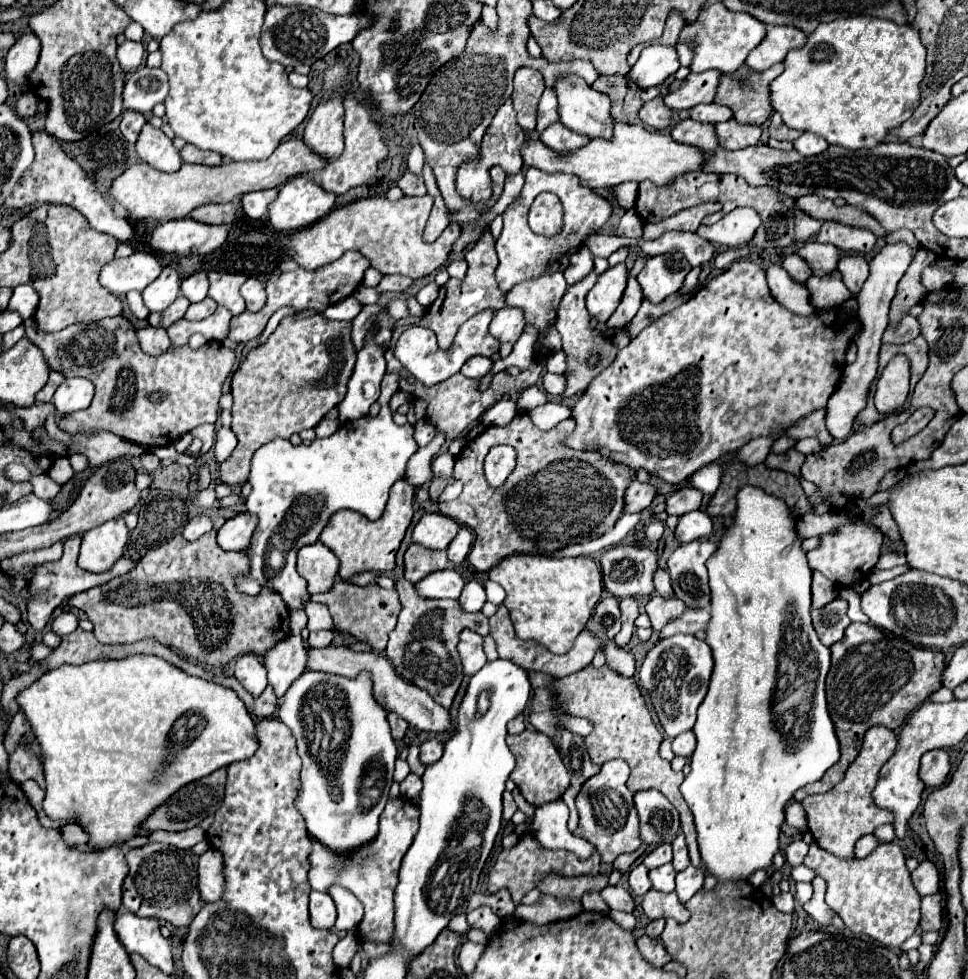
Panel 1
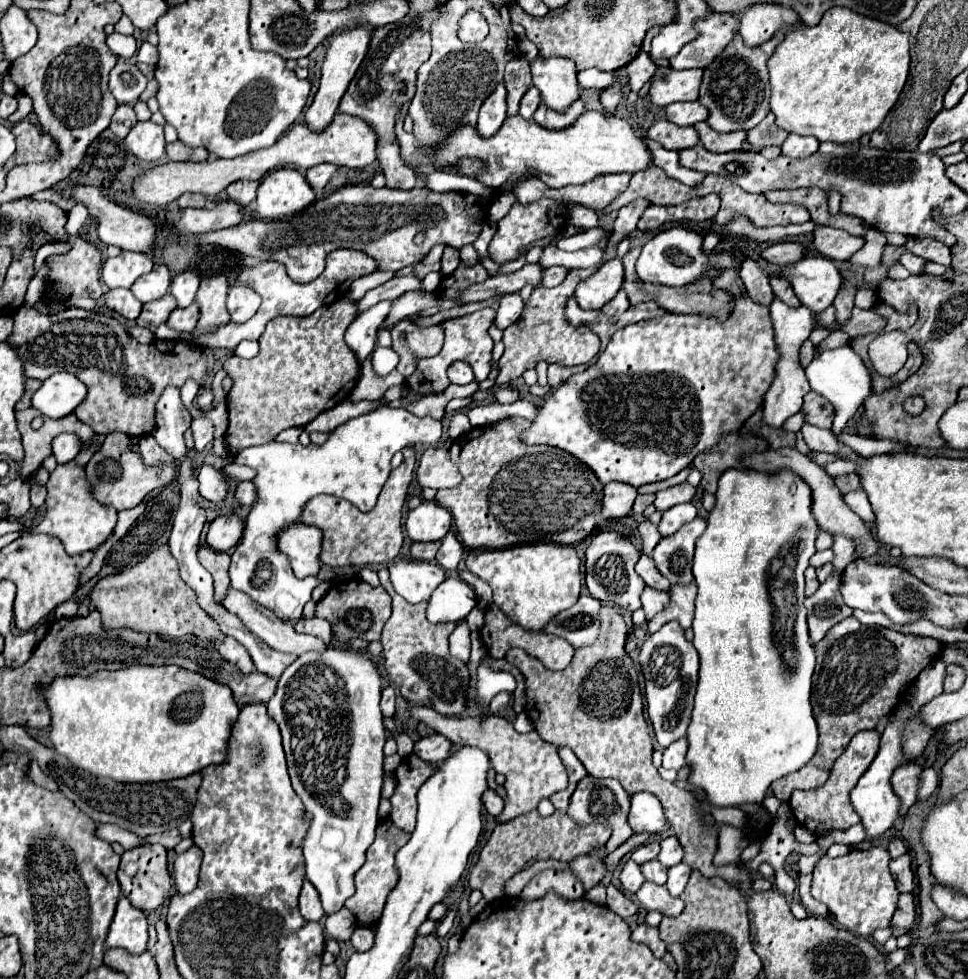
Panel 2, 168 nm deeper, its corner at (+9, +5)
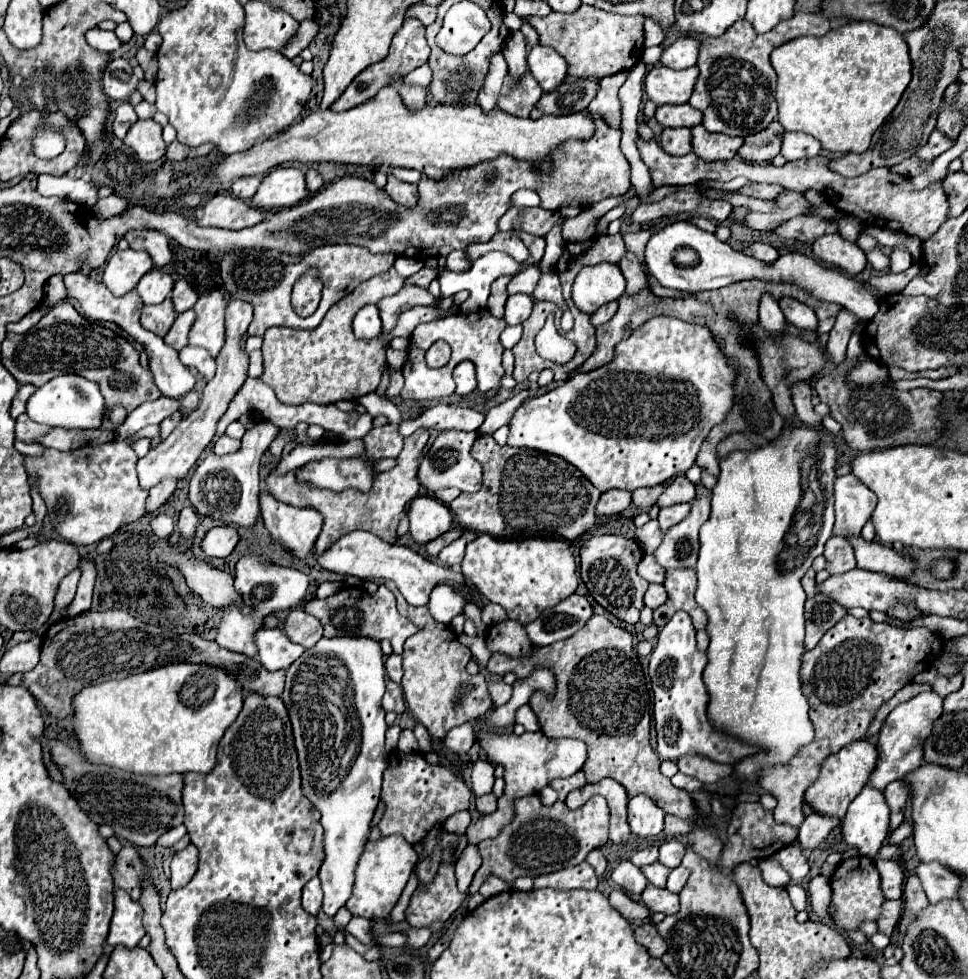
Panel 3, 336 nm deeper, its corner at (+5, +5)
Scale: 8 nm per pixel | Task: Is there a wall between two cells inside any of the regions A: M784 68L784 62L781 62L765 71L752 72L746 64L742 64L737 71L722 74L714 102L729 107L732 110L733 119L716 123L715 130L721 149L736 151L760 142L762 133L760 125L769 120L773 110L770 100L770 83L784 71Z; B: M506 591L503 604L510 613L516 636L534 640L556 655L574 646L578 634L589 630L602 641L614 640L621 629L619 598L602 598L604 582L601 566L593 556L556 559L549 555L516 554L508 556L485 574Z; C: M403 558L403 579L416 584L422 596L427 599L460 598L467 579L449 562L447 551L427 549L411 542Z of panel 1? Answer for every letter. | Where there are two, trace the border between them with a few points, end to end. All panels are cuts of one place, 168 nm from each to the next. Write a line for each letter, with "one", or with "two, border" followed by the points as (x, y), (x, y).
A: two, border (733, 119), (737, 122), (757, 124), (759, 126)
B: two, border (601, 599), (593, 608), (585, 624), (586, 628)
C: two, border (454, 567), (434, 570), (414, 583)

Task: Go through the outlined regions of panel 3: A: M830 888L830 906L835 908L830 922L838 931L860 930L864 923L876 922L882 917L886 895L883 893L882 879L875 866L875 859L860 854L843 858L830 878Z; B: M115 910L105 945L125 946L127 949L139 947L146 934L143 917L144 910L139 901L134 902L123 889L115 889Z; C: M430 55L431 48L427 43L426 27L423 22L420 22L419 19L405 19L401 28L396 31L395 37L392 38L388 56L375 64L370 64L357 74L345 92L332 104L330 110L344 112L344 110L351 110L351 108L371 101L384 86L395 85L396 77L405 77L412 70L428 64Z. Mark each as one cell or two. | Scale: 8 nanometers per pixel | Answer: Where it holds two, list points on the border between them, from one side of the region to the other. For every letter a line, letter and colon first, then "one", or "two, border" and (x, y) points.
A: one
B: one
C: one

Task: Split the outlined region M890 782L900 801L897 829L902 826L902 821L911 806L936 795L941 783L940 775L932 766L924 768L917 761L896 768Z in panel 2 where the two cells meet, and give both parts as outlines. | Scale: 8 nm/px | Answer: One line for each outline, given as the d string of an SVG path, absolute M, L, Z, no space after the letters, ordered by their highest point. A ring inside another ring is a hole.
M917 761L896 768L895 773L891 777L891 785L895 791L895 795L900 801L899 823L896 828L902 826L907 811L916 804L919 776L922 774L924 767Z
M924 768L919 776L917 799L916 802L928 800L931 796L936 795L940 785L940 775L932 768Z

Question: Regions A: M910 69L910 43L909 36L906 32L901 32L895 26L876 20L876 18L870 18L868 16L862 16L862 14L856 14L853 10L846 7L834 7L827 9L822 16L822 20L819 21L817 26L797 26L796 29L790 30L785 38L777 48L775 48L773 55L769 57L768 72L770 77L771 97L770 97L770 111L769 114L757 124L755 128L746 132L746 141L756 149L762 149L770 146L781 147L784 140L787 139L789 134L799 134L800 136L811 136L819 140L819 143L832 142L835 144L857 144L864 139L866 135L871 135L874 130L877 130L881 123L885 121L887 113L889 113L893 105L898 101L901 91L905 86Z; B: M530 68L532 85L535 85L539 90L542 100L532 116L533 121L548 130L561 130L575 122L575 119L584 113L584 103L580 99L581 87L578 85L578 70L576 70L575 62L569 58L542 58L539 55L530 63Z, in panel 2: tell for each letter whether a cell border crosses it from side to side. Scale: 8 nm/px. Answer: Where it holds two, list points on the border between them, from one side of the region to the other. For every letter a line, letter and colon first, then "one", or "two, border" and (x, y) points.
A: two, border (770, 111), (774, 116), (774, 123), (789, 133)
B: two, border (579, 99), (576, 99), (563, 110), (553, 109), (548, 105), (542, 104)

